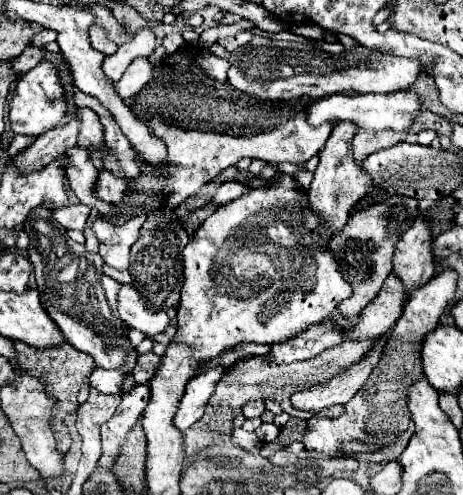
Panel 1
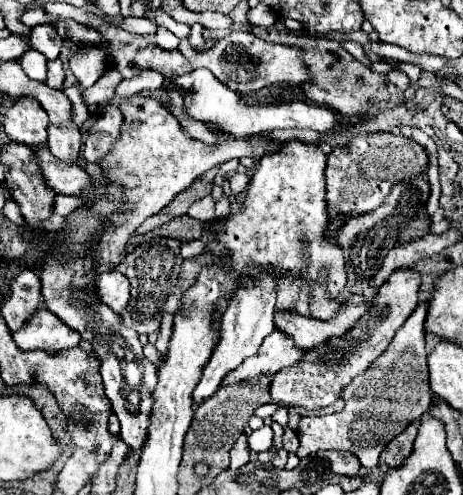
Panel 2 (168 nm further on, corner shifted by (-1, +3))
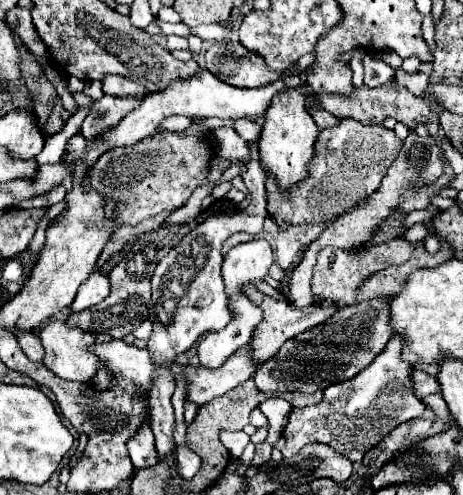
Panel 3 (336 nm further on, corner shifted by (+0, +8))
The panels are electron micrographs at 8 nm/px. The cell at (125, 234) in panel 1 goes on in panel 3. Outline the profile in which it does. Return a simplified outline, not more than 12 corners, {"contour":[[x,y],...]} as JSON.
{"contour":[[145,96],[97,100],[81,125],[86,139],[115,126]]}

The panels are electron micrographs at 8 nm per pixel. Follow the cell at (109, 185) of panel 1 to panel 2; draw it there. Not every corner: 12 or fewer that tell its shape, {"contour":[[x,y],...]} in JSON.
{"contour":[[46,147],[36,157],[56,193],[78,195],[92,185],[82,165],[64,165]]}

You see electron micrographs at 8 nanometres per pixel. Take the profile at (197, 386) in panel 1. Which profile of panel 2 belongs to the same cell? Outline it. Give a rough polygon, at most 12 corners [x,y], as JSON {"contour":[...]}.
{"contour":[[266,273],[240,281],[192,393],[200,405],[274,327]]}

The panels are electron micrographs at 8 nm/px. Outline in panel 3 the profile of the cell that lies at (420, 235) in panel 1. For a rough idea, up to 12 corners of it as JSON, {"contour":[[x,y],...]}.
{"contour":[[389,298],[337,308],[261,362],[261,392],[315,392],[383,352]]}

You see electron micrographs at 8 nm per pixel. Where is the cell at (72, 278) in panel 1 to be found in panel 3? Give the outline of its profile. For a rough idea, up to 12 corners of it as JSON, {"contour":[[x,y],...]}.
{"contour":[[147,422],[129,442],[135,468],[159,462],[155,438]]}

